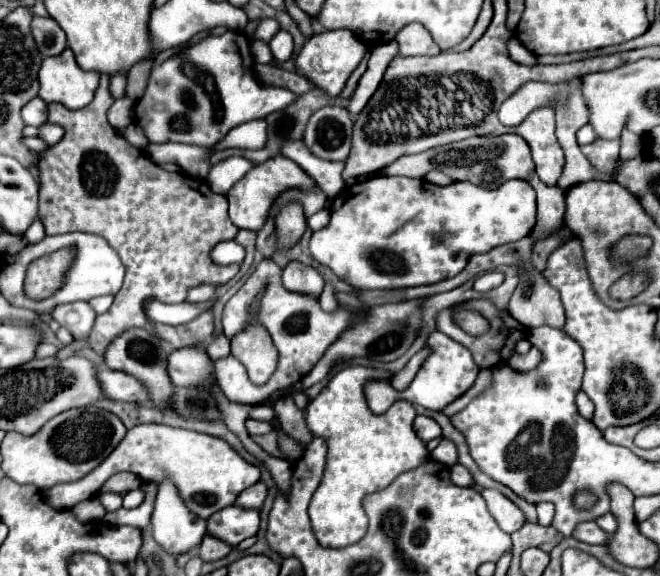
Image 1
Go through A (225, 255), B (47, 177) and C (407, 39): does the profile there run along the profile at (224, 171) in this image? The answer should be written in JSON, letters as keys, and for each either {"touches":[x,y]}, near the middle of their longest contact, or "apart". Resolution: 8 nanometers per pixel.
{"A":"apart","B":{"touches":[212,189]},"C":"apart"}

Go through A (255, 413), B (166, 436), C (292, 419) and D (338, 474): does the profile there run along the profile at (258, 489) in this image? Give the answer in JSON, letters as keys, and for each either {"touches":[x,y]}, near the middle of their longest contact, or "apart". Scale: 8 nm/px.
{"A":"apart","B":{"touches":[244,489]},"C":"apart","D":"apart"}

